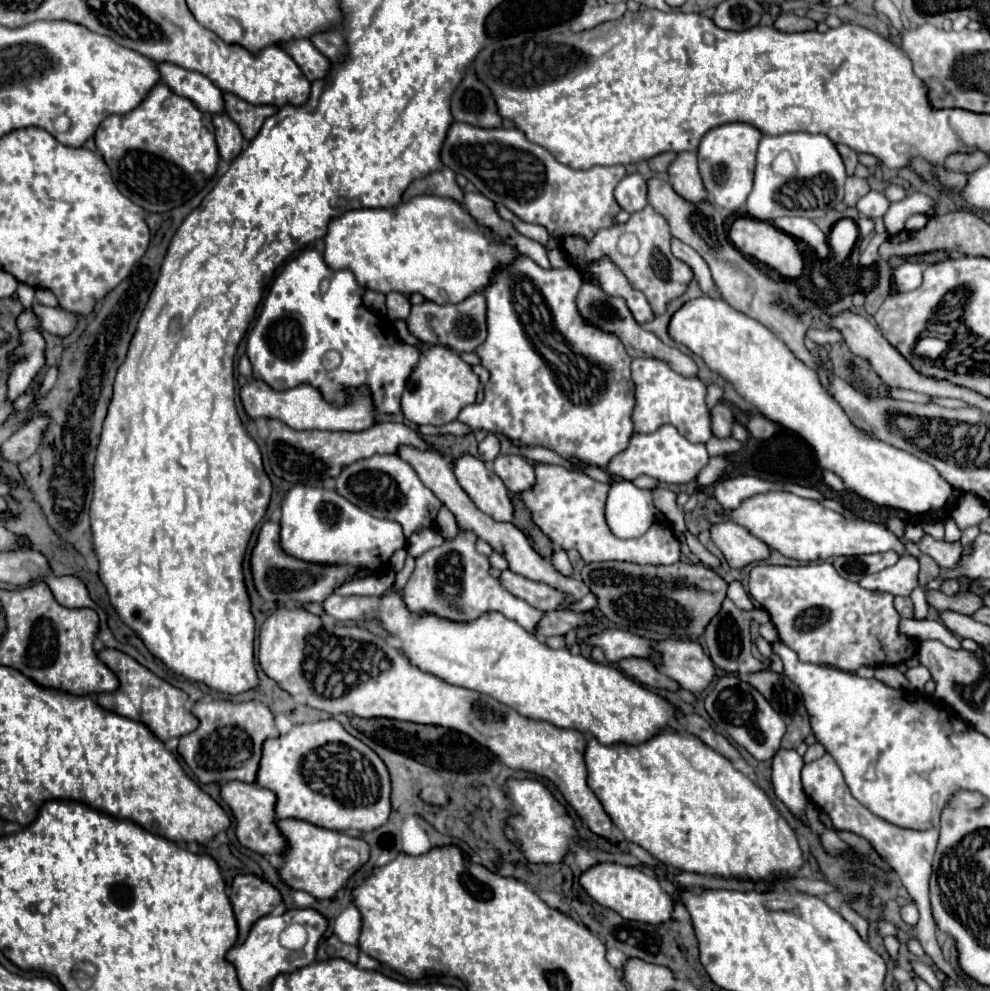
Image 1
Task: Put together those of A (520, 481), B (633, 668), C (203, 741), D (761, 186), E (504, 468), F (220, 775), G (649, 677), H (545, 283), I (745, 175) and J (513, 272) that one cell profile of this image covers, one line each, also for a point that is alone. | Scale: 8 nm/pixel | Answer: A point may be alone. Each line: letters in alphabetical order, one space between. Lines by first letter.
A E
B G
C F
D
H J
I

